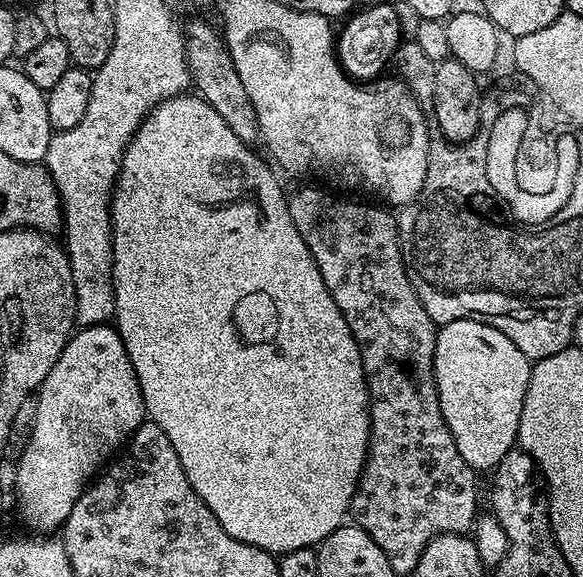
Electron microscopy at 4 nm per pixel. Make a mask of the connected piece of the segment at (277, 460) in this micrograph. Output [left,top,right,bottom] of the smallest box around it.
[112,93,370,557]

